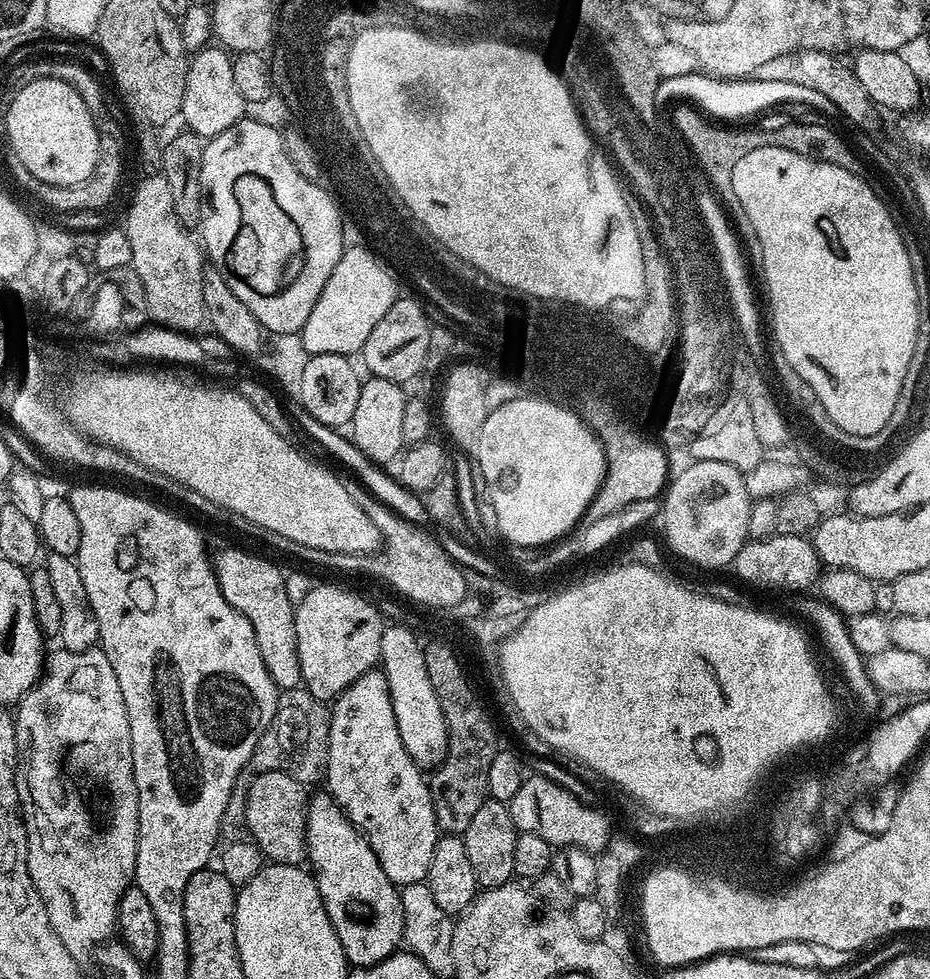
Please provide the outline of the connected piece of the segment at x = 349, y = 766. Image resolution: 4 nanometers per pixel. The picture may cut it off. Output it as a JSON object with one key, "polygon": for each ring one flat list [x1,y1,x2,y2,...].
{"polygon":[[383,671,362,674,362,678,354,681,331,705,327,780,327,791,336,799,336,805,348,815,352,825,366,838,378,862,382,862,386,878,398,886,427,881,430,858,434,858,434,846,442,833,436,827,429,781,414,758,406,754,406,746,402,746,402,734,398,734,398,722,394,718,394,706,390,702,390,690]]}

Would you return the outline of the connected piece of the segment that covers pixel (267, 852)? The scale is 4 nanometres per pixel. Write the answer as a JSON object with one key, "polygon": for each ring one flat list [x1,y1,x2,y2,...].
{"polygon":[[277,770,277,772,260,772,252,780,252,785,247,785,244,794,244,827,247,835,260,847,260,853,264,855,265,861,274,864,294,864,297,866,303,865,308,858,308,838,307,838,307,818,308,818,308,802,310,792,305,785,301,784,295,776,291,776,288,772]]}

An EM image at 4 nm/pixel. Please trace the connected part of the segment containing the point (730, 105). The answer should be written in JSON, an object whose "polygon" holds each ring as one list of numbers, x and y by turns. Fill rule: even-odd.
{"polygon":[[705,72,670,76,665,78,658,86,657,101,664,104,664,102,670,102,674,98,689,100,699,109,705,110,707,115,715,119,726,118,728,122,738,122,741,121,738,120,740,118,748,118,762,110,768,110,772,106,780,106,782,104,802,104,833,117,838,114,837,107,832,104,831,100,821,94,821,92,804,86,799,80,782,80,780,78,758,79,724,79]]}

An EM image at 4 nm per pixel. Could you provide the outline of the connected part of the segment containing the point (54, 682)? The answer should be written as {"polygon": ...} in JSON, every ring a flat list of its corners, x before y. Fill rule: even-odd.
{"polygon":[[97,646,95,648,87,648,81,652,71,652,61,647,56,653,47,657,44,665,43,673,36,684,26,695,20,699,14,708,14,719,16,722,16,741,18,742,18,758,16,759,16,785,18,786,18,794,20,795,20,807,24,817,24,829,28,835,28,869,30,870,30,878,34,882,34,886,38,890,38,894,42,898,42,902,46,906,46,914,50,918,50,926,58,938,62,938,62,946,66,946,66,950,70,950,70,954,78,962,93,959,94,953,105,942,113,939,114,933,117,931,116,911,118,910,118,902,122,898,122,894,136,879,136,851,138,850,138,790,134,786,134,762,132,761,132,743,130,742,130,718,126,718,126,702,122,702,122,690,118,687,118,678,114,675,114,666,110,666,110,658,106,658,104,649]]}

